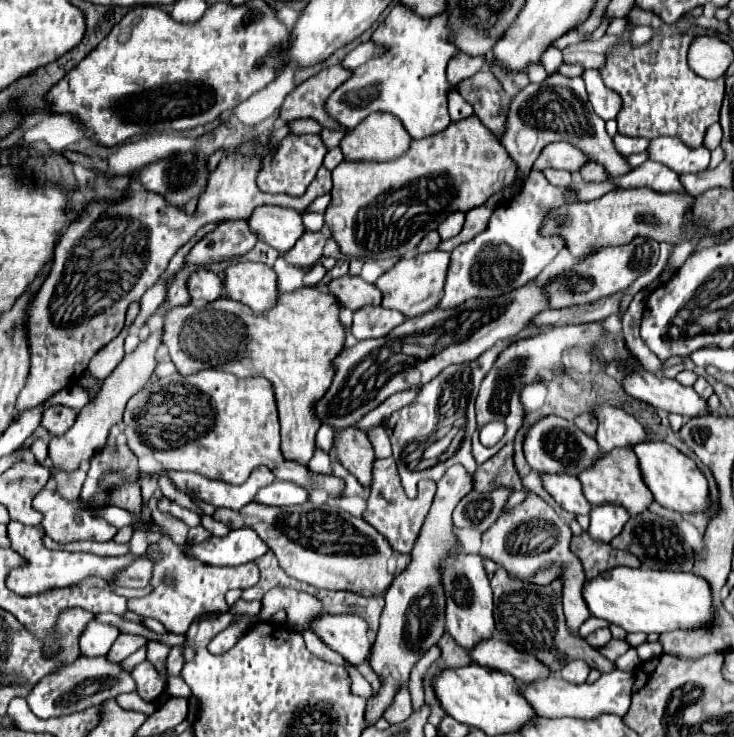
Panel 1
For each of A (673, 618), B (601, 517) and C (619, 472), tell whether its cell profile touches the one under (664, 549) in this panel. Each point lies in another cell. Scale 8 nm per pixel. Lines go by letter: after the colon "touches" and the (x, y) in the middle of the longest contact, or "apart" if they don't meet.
A: touches (665, 569)
B: touches (621, 529)
C: touches (639, 512)

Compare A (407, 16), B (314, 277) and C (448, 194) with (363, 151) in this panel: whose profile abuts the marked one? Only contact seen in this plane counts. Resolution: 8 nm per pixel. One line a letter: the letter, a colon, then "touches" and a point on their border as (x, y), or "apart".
A: touches (385, 113)
B: apart
C: touches (379, 160)

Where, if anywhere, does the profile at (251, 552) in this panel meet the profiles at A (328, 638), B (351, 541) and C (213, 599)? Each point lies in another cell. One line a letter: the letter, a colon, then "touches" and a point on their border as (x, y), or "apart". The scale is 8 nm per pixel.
A: apart
B: touches (256, 532)
C: touches (211, 564)

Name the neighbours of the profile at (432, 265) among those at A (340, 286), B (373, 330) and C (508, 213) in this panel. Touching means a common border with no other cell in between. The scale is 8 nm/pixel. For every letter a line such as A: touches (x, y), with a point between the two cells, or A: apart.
A: touches (381, 293)
B: touches (394, 309)
C: touches (445, 280)

